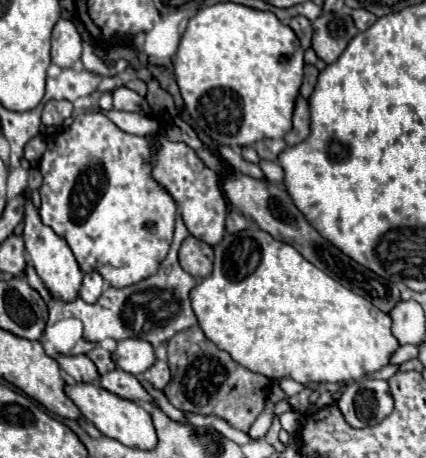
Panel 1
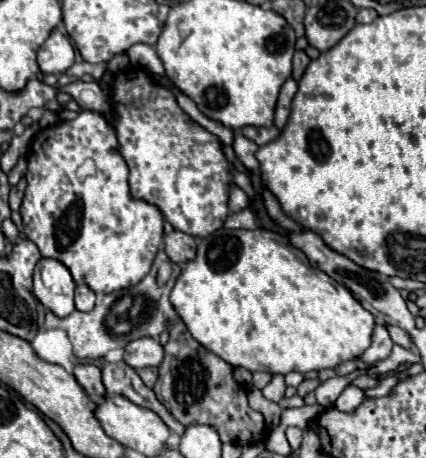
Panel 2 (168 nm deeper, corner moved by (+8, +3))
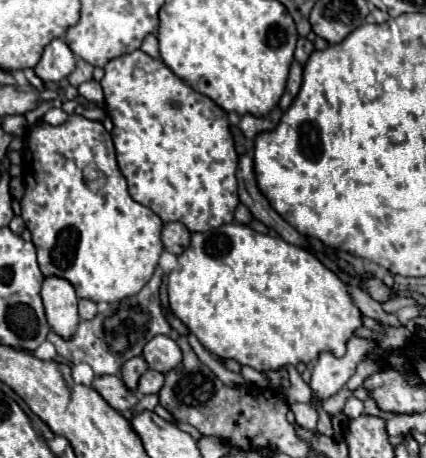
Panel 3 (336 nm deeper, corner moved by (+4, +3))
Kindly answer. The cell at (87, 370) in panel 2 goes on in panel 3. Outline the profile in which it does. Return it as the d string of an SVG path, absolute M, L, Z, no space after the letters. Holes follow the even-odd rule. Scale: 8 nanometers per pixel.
M96 376L92 382L94 390L118 412L126 412L136 404L136 394L126 390L118 376Z

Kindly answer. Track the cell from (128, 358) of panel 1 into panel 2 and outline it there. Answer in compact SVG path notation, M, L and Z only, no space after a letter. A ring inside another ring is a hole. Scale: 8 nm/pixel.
M140 338L130 342L126 346L126 356L124 356L124 360L136 370L146 366L160 366L162 358L164 358L164 348L154 338Z

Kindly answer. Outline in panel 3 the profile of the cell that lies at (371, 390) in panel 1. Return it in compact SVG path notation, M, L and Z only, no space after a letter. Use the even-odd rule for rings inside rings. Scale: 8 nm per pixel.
M348 398L346 406L344 406L344 414L348 418L358 418L364 412L364 404L358 398Z

